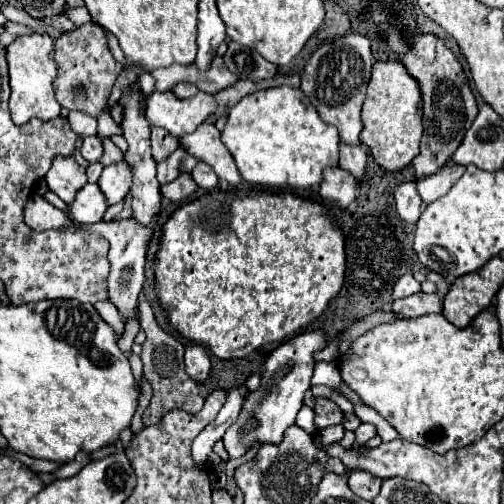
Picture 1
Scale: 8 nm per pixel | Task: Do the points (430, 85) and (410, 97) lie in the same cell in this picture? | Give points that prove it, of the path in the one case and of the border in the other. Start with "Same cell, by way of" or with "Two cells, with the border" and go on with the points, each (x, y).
Two cells, with the border (399, 60), (405, 65), (411, 76), (417, 79), (420, 91), (422, 92), (424, 132), (420, 141), (419, 155), (412, 161), (411, 165)

